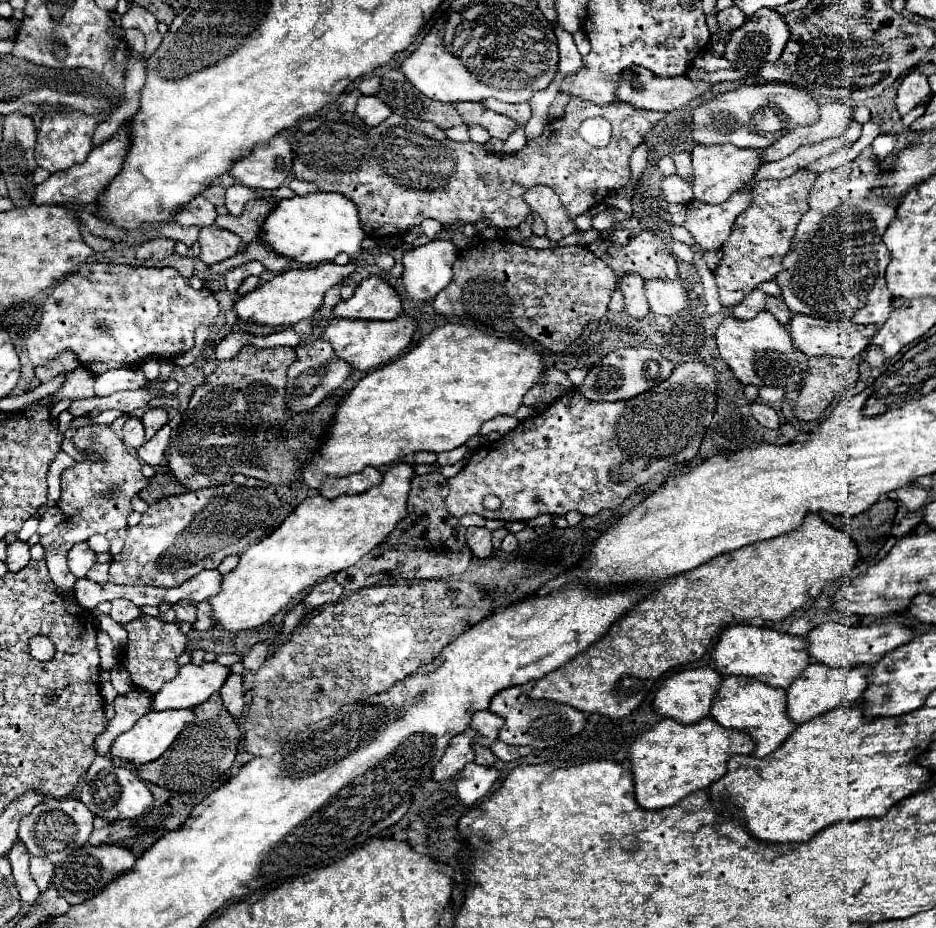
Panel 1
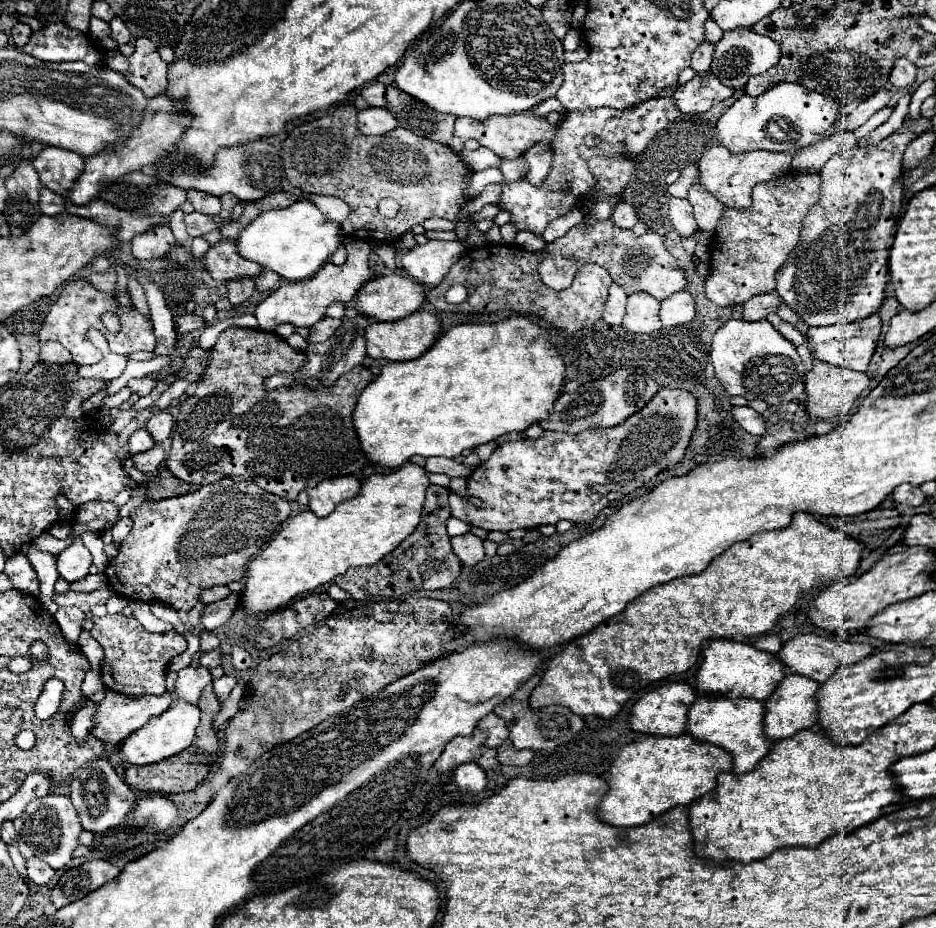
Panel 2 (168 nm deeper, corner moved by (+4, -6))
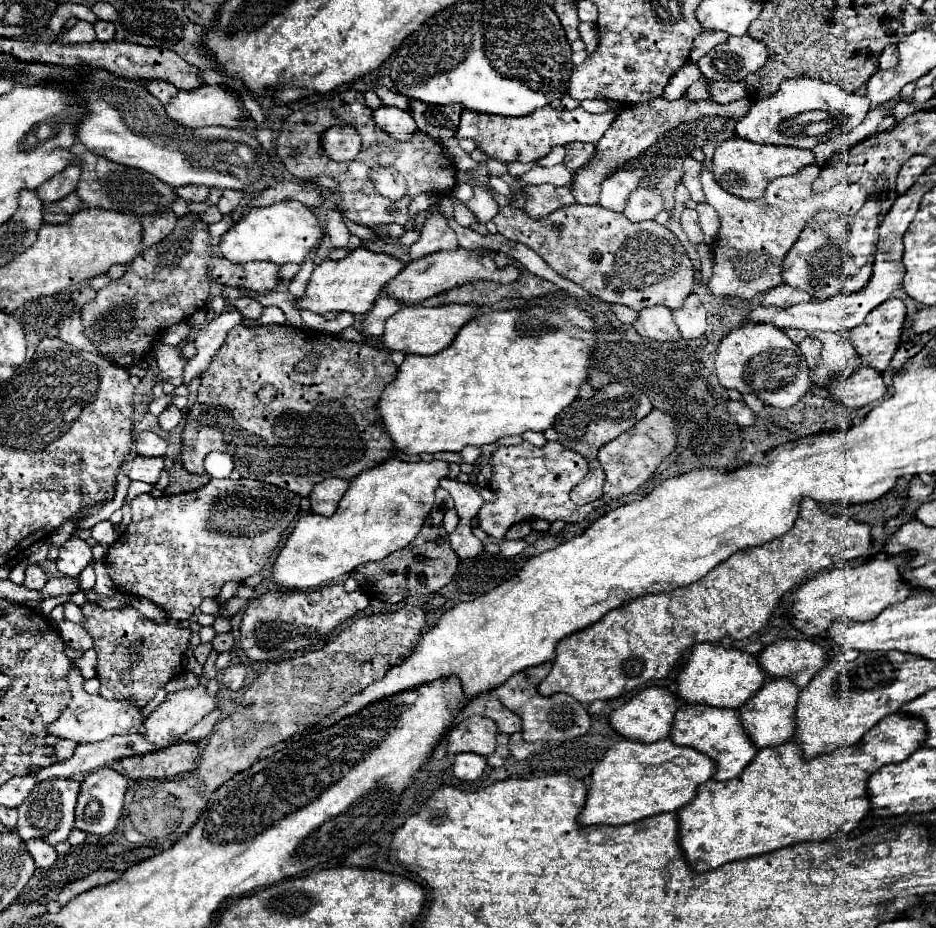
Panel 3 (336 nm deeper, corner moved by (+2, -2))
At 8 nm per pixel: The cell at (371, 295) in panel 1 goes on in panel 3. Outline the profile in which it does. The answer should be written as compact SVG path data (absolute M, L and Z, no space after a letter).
M458 247L454 251L436 251L434 255L424 255L420 259L410 261L402 269L402 273L396 275L382 291L394 295L396 299L400 299L406 305L414 305L414 303L420 303L442 291L460 287L464 283L476 283L476 281L486 279L486 281L494 281L500 285L508 285L508 283L514 283L518 277L520 277L520 269L514 265L506 265L504 269L496 267L496 263L492 259L492 251L480 251L480 249L468 251L468 249Z

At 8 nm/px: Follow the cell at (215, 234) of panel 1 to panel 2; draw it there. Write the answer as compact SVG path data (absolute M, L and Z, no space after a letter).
M230 239L210 245L206 255L202 257L202 263L208 269L208 273L212 275L212 279L216 279L216 281L256 277L262 271L262 267L258 267L258 263L244 259L238 253L236 243Z

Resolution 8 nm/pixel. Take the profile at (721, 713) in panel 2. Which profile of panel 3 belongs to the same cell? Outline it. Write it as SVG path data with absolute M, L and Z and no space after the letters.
M682 703L678 707L670 729L670 741L706 753L716 763L716 773L712 777L716 781L728 781L740 775L740 771L754 759L758 751L754 743L750 743L748 735L744 733L744 727L740 725L738 709L718 709L698 703Z

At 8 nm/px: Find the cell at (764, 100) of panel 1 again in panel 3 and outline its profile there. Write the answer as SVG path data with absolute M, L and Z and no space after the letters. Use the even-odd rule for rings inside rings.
M788 79L780 89L764 101L758 101L750 107L748 115L736 123L736 135L762 145L790 145L800 149L812 149L818 143L826 143L840 133L848 133L858 127L866 113L870 111L870 101L866 95L850 93L838 85L820 81L820 79ZM812 111L812 117L806 113ZM838 115L846 115L846 123L840 125Z

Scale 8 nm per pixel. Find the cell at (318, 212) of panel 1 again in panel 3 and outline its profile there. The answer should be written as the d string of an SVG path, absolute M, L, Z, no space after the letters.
M280 201L268 207L252 207L244 213L222 237L220 253L230 263L250 263L250 261L272 261L284 263L304 263L308 251L324 237L324 231L314 215L314 211L298 201Z

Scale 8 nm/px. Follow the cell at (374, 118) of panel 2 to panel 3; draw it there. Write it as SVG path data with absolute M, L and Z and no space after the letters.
M380 107L374 111L374 119L382 131L402 141L418 131L412 115L398 107Z

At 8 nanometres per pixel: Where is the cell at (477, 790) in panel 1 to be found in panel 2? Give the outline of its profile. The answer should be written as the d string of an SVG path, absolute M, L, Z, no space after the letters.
M464 763L462 767L454 769L454 781L460 791L464 793L482 793L488 785L486 773L476 763Z

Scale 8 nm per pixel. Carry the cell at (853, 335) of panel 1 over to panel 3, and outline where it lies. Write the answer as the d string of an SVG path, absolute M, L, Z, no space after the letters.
M890 297L880 307L868 313L864 325L852 331L852 345L860 351L860 359L866 365L886 371L890 361L900 347L906 319L906 305L902 299Z

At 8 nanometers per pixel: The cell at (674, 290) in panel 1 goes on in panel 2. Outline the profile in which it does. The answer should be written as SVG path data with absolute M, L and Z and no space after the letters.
M678 291L660 301L660 321L664 327L688 323L694 317L694 297L688 291Z

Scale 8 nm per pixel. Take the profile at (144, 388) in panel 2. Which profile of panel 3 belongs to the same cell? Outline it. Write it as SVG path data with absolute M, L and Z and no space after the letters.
M152 343L154 358L162 371L162 379L172 383L174 387L182 385L182 371L186 365L186 357L182 357L182 351L178 347L168 347L164 343Z

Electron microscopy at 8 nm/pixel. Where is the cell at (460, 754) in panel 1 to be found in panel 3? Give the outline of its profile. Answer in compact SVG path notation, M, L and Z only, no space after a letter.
M482 715L466 717L450 731L448 753L456 755L462 751L470 751L470 753L488 757L496 749L496 735L498 735L498 729L492 719Z

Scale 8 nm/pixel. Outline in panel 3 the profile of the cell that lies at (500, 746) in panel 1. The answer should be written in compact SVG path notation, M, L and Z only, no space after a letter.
M518 731L518 733L514 733L512 737L510 737L510 753L512 753L512 757L514 759L528 759L532 753L534 753L534 749L536 749L536 743L528 743L528 741L524 741L522 739L522 733Z

